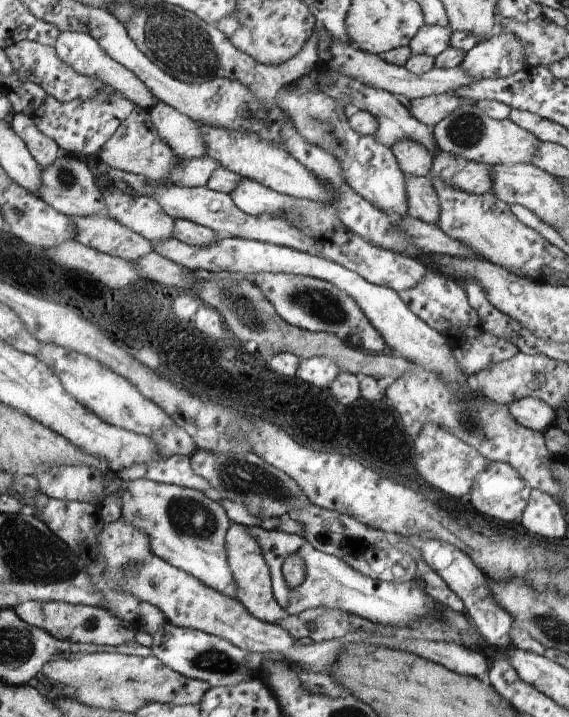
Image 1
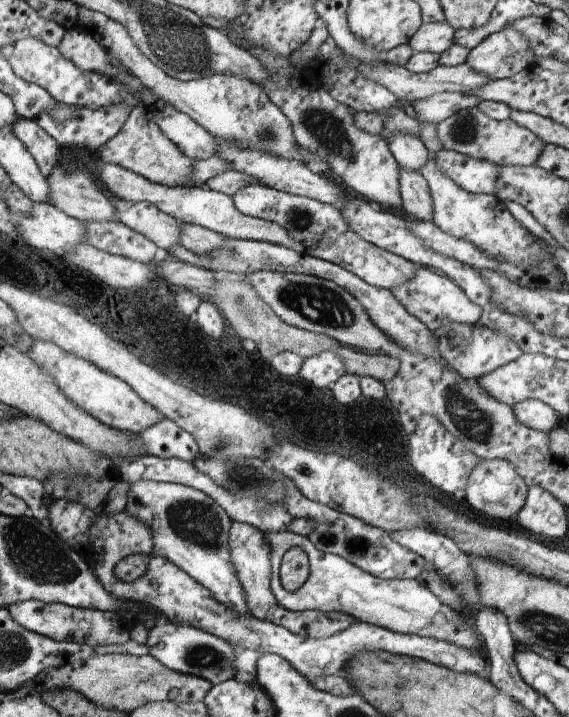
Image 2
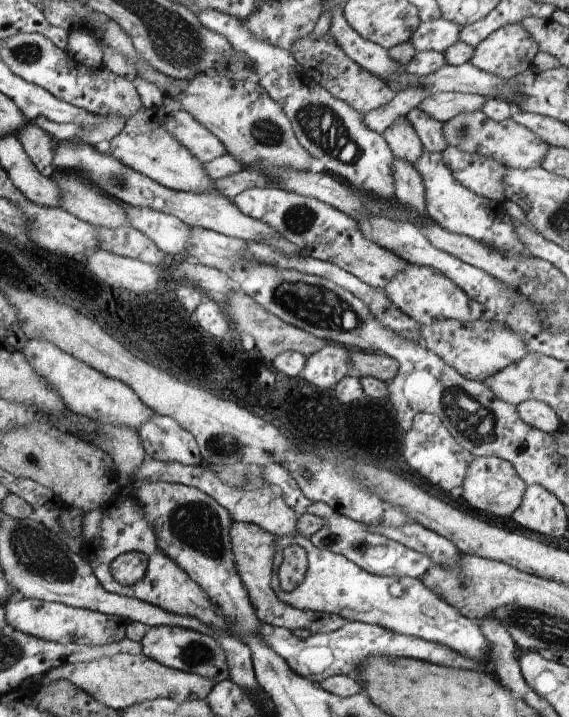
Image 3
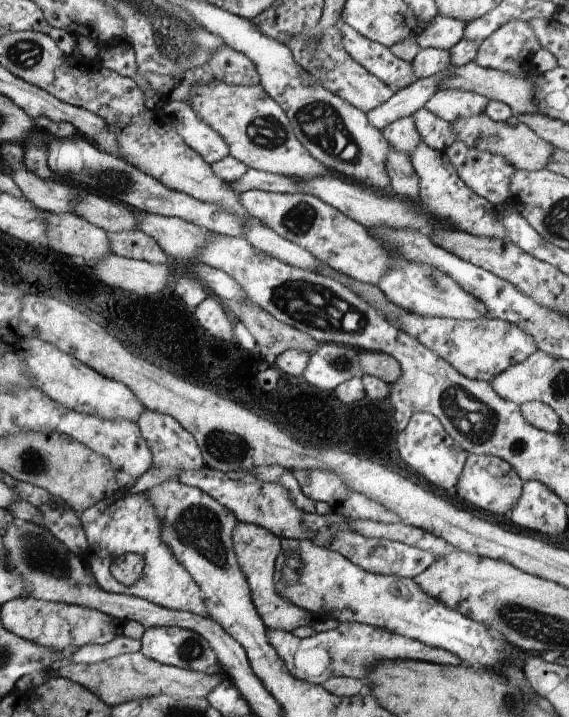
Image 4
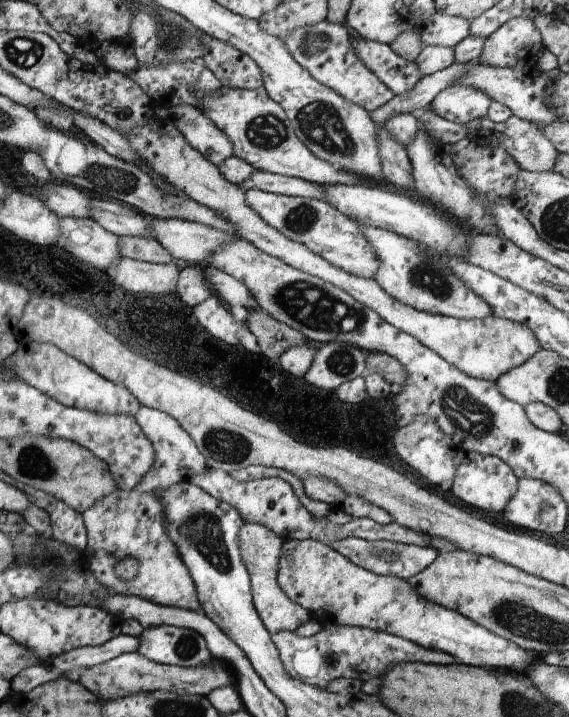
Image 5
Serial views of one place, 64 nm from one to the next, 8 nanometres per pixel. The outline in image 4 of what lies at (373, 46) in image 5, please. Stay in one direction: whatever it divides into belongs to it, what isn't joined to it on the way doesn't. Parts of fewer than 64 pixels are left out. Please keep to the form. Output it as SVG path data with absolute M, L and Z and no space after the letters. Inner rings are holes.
M340 20L335 24L342 32L344 49L371 75L381 79L391 91L411 85L417 76L410 63L400 60L389 48L359 35Z

